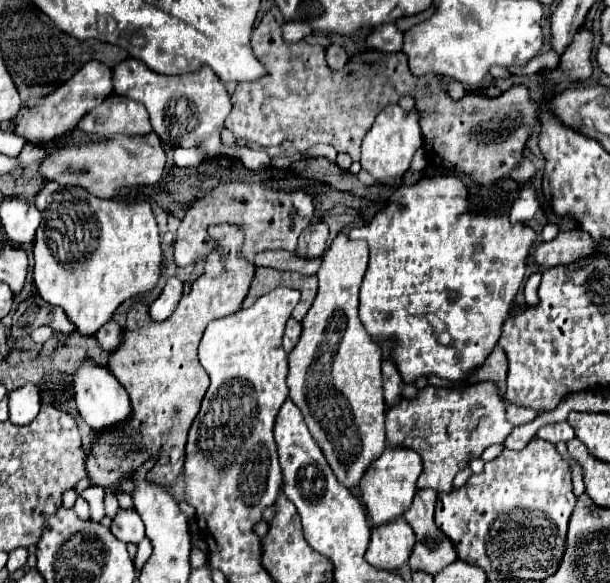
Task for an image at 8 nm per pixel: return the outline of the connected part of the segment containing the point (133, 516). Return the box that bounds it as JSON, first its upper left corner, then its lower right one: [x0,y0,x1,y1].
[111,510,145,544]

